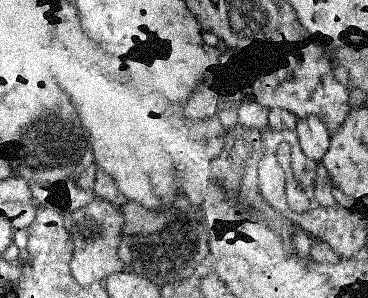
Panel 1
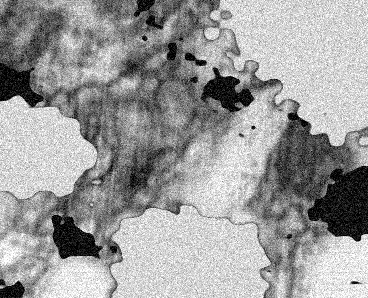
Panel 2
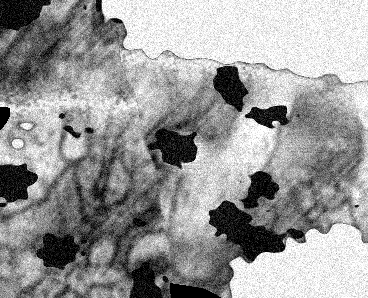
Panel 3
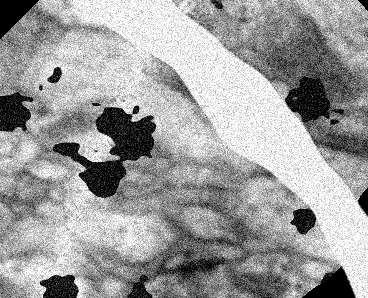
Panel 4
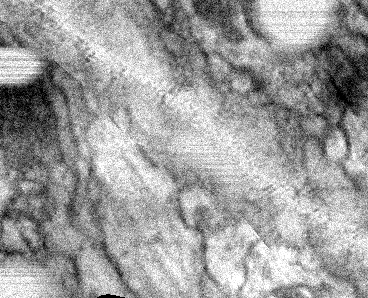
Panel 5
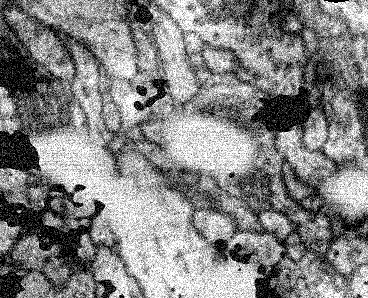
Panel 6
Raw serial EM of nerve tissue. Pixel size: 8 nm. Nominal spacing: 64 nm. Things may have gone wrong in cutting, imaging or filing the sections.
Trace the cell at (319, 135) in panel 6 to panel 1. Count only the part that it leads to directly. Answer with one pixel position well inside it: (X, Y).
(315, 139)

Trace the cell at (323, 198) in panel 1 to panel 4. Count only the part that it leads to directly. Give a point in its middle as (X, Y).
(47, 208)

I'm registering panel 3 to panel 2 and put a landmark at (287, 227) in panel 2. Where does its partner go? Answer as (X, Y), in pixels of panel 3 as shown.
(296, 204)

